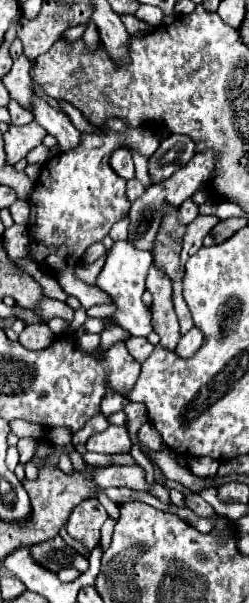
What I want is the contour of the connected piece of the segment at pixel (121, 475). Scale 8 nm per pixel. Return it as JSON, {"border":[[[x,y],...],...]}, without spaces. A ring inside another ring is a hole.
{"border":[[[79,452],[69,454],[73,468],[87,474],[99,488],[109,486],[127,486],[131,490],[149,492],[165,504],[171,504],[169,492],[160,484],[148,485],[145,482],[145,472],[139,466],[91,466],[87,464]]]}

